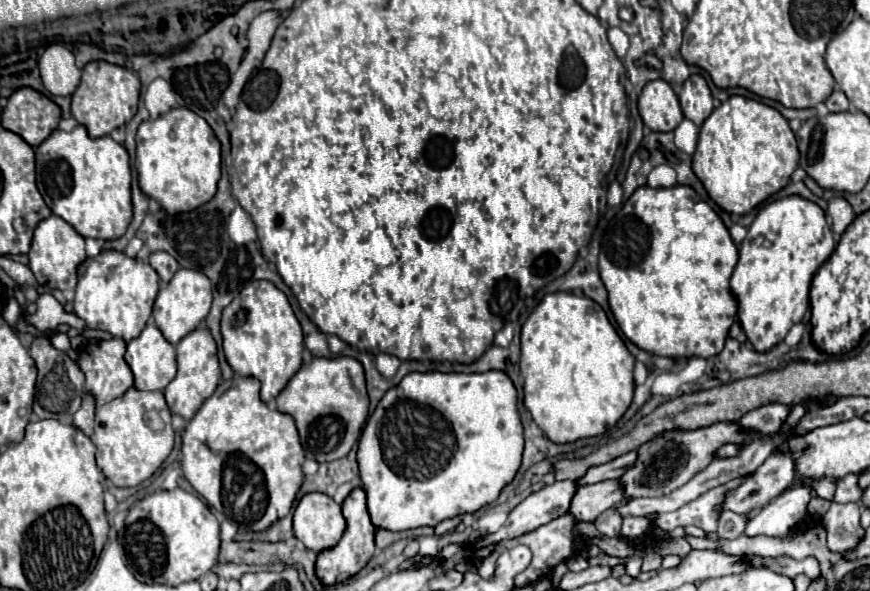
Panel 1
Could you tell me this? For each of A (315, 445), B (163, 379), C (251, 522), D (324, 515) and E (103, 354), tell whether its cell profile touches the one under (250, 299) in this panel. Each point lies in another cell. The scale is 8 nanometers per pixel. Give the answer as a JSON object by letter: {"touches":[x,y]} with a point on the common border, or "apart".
{"A":{"touches":[287,381]},"B":"apart","C":{"touches":[260,385]},"D":"apart","E":"apart"}

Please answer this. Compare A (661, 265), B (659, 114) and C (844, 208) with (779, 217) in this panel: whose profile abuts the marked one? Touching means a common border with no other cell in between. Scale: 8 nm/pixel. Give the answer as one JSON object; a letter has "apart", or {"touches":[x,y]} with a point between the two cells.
{"A":{"touches":[729,283]},"B":"apart","C":{"touches":[830,225]}}

